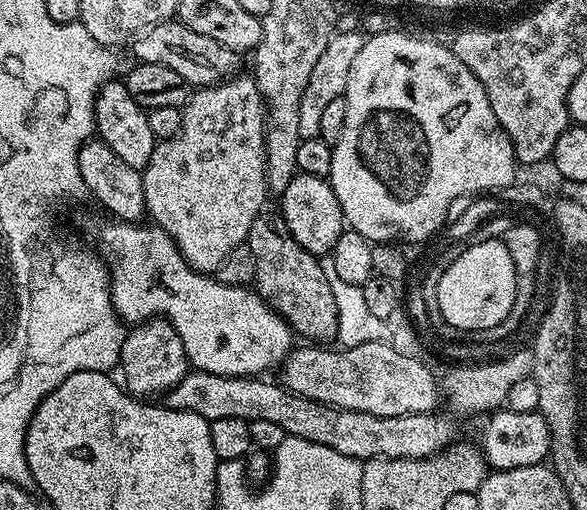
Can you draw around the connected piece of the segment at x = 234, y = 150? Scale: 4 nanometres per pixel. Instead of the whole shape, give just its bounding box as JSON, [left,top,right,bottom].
[141,73,267,273]

